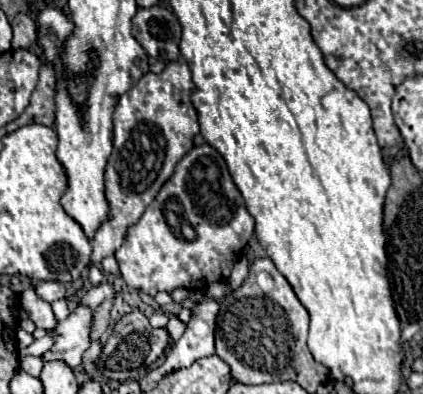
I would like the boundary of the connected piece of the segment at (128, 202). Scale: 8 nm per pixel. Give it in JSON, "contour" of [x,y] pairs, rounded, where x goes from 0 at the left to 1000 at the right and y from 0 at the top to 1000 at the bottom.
{"contour":[[[404,155],[376,190],[357,180],[343,185],[310,231],[281,246],[267,287],[267,388],[248,424],[248,505],[258,546],[215,607],[220,673],[239,668],[239,657],[291,622],[300,576],[324,566],[381,470],[404,449],[423,404],[456,373],[456,348],[470,338],[466,287],[447,251],[456,221],[442,160]]]}

